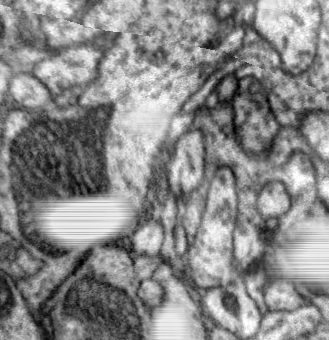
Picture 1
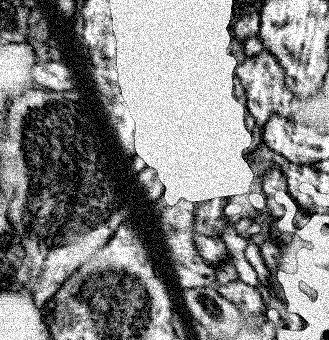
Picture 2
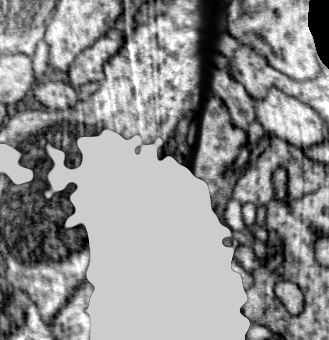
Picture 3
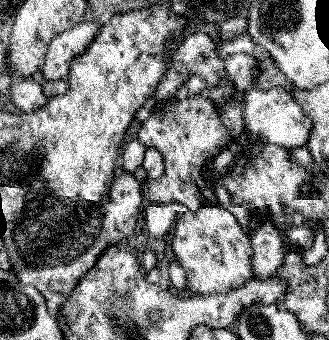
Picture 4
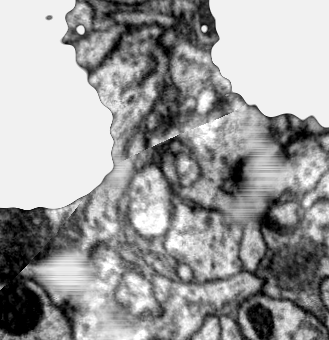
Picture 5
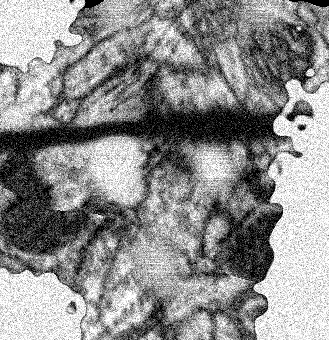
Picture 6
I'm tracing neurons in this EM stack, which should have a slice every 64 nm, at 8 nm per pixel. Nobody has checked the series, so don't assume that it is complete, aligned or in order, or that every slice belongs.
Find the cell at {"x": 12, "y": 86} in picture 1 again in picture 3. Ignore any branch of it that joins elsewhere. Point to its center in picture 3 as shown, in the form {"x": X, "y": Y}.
{"x": 58, "y": 96}

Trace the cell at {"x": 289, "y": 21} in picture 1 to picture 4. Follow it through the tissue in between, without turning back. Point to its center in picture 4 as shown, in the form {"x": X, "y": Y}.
{"x": 294, "y": 23}

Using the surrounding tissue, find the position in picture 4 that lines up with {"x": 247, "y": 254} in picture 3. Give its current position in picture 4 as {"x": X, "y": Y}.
{"x": 293, "y": 264}

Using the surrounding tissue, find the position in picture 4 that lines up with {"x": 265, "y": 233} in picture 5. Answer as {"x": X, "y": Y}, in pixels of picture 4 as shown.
{"x": 280, "y": 246}

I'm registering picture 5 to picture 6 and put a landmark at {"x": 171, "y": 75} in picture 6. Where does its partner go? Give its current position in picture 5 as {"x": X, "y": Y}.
{"x": 170, "y": 72}

